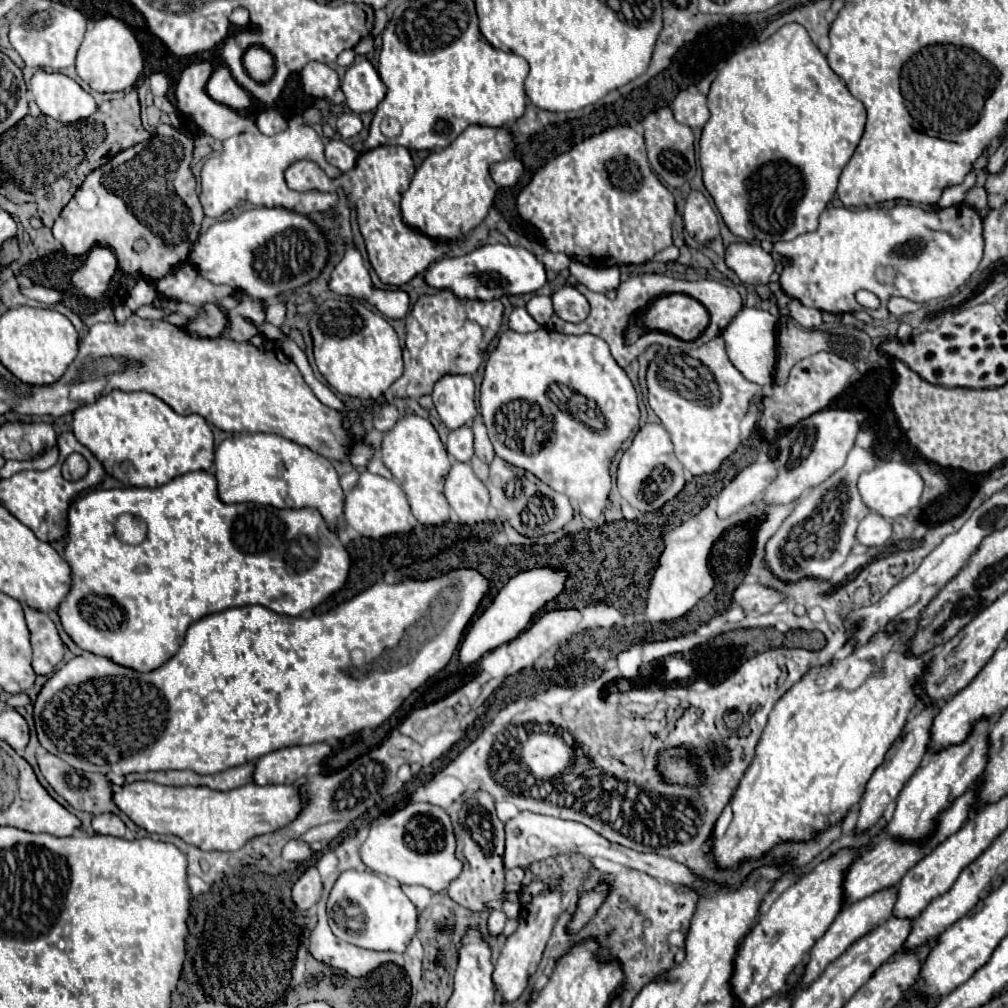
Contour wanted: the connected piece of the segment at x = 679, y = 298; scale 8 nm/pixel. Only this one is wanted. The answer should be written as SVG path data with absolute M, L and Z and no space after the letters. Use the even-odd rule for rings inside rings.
M671 293L657 297L635 317L641 331L663 331L683 341L695 341L709 325L707 309L693 297Z

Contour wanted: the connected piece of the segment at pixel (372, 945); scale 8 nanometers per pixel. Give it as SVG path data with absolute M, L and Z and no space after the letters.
M369 871L341 873L327 899L327 913L331 931L339 939L371 951L403 953L417 931L417 909L401 891L399 883Z

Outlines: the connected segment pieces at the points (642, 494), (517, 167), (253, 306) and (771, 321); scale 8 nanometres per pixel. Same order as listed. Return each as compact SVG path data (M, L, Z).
M647 423L633 437L631 447L623 453L617 471L617 489L629 505L647 513L661 509L667 501L677 497L685 487L685 469L673 453L673 443L669 433L659 423Z
M507 159L507 161L493 163L493 165L489 167L489 173L491 173L491 179L493 179L499 187L509 187L509 185L515 185L517 179L521 177L523 165L521 165L517 159Z
M237 291L235 293L237 297L237 307L229 309L229 333L227 337L231 341L237 341L237 343L249 343L251 337L259 335L259 325L265 325L267 319L265 319L265 309L261 305L259 299L253 299L251 295L247 293L241 293Z
M743 307L731 325L723 331L727 355L731 363L741 371L741 375L757 385L769 385L773 381L773 369L775 369L775 325L777 317L773 317L769 311L757 309L757 307Z

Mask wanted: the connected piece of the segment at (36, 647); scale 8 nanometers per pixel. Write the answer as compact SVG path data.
M25 605L25 619L31 631L31 645L33 645L33 669L37 675L49 675L55 665L63 659L63 645L55 623L37 609Z

